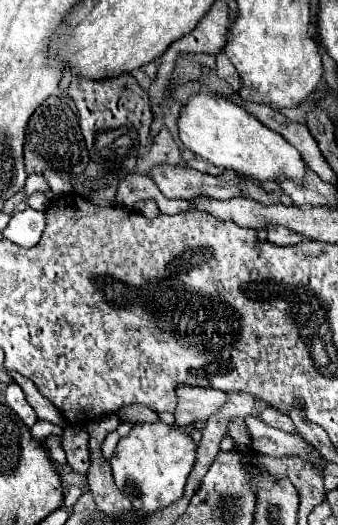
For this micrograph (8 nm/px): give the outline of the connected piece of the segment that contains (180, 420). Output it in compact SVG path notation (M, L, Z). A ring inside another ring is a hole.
M177 387L177 411L175 411L175 423L179 427L191 425L199 419L207 419L209 415L217 413L225 401L227 395L219 389L211 387Z

